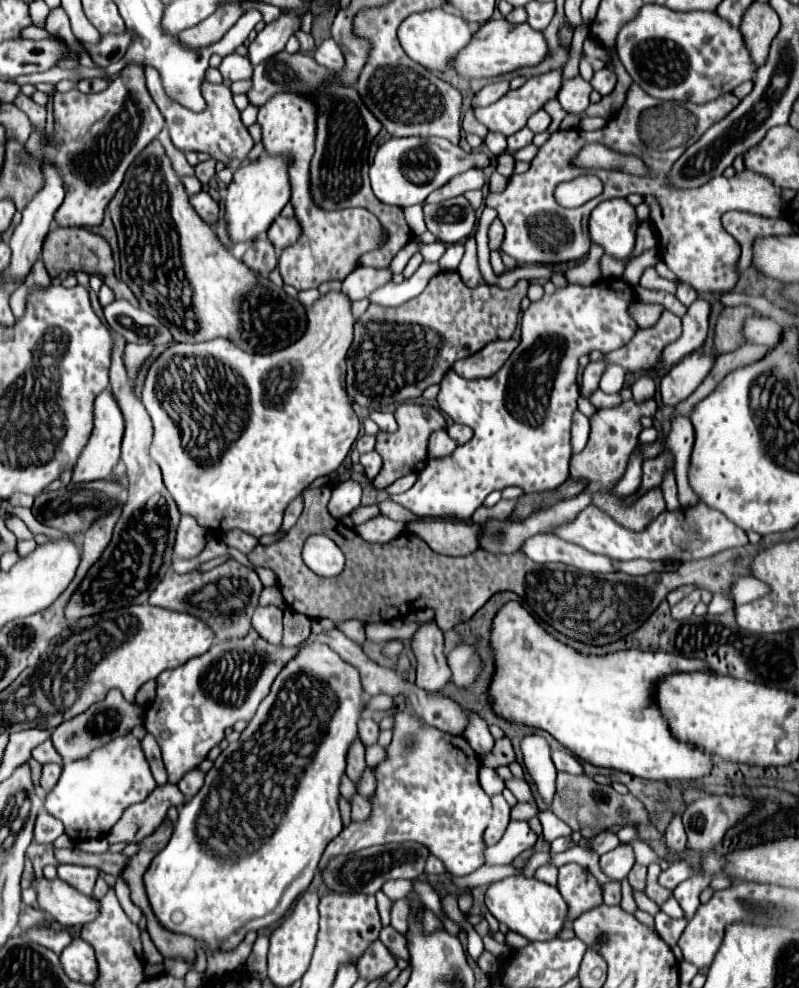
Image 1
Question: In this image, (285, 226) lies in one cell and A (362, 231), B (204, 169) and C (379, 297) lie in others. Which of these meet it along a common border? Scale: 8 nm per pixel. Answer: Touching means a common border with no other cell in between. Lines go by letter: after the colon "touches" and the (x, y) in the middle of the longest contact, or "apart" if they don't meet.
A: touches (296, 240)
B: apart
C: apart

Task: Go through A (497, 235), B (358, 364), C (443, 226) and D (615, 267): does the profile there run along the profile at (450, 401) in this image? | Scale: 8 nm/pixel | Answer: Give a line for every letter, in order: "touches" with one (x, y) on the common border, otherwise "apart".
A: apart
B: touches (444, 374)
C: apart
D: touches (611, 276)

